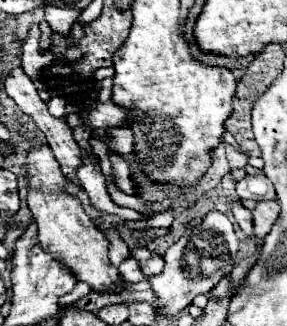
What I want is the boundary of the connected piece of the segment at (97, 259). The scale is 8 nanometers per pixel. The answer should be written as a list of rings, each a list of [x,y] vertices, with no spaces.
[[[34,144],[28,152],[28,208],[32,210],[38,226],[38,244],[48,254],[54,256],[60,264],[64,264],[80,282],[86,282],[96,292],[106,294],[122,294],[130,290],[148,290],[148,280],[130,284],[126,282],[118,268],[108,260],[108,238],[94,226],[90,216],[84,212],[80,200],[68,192],[64,192],[64,174],[52,156],[48,144]]]

